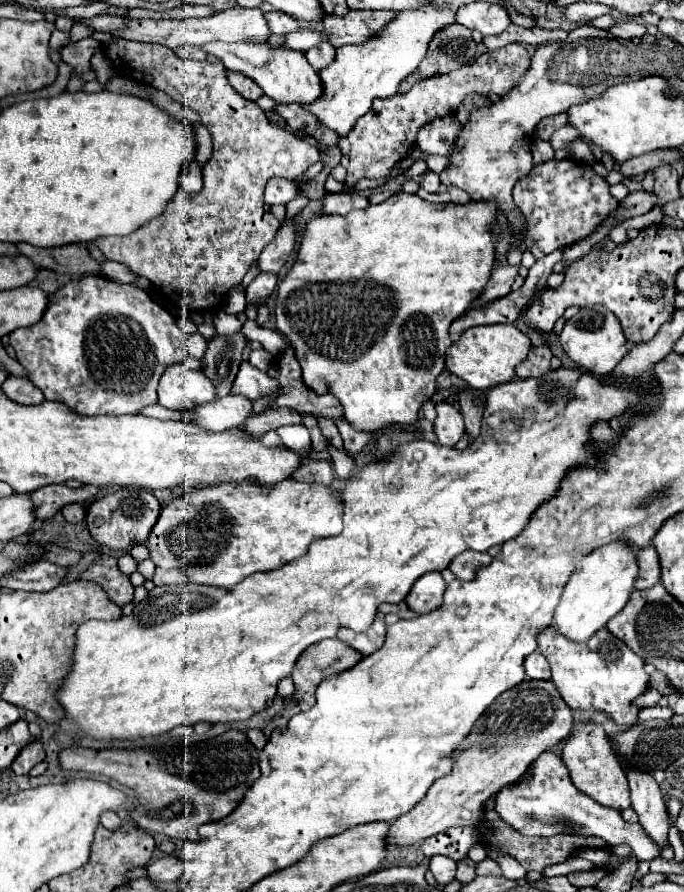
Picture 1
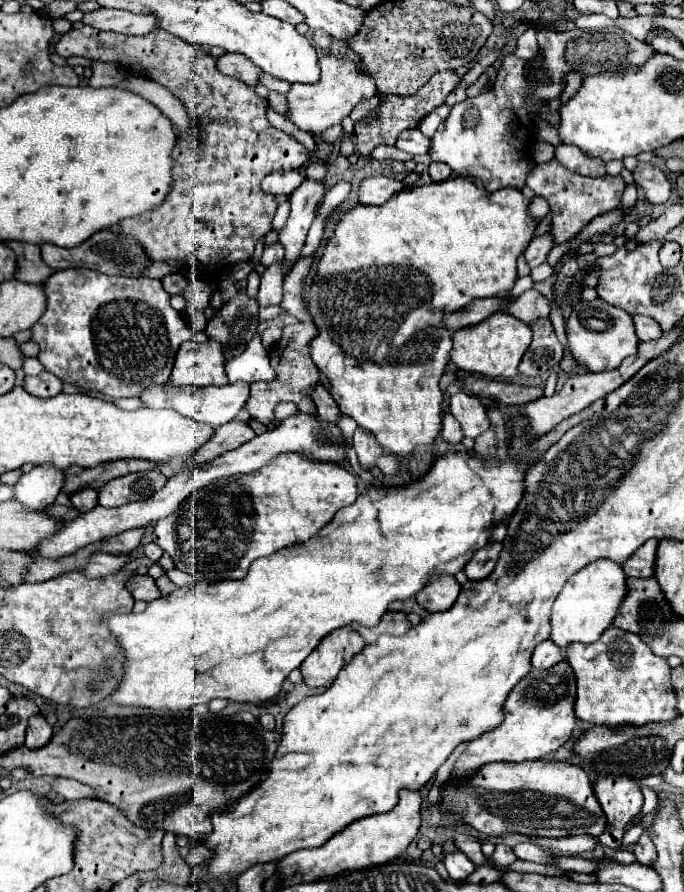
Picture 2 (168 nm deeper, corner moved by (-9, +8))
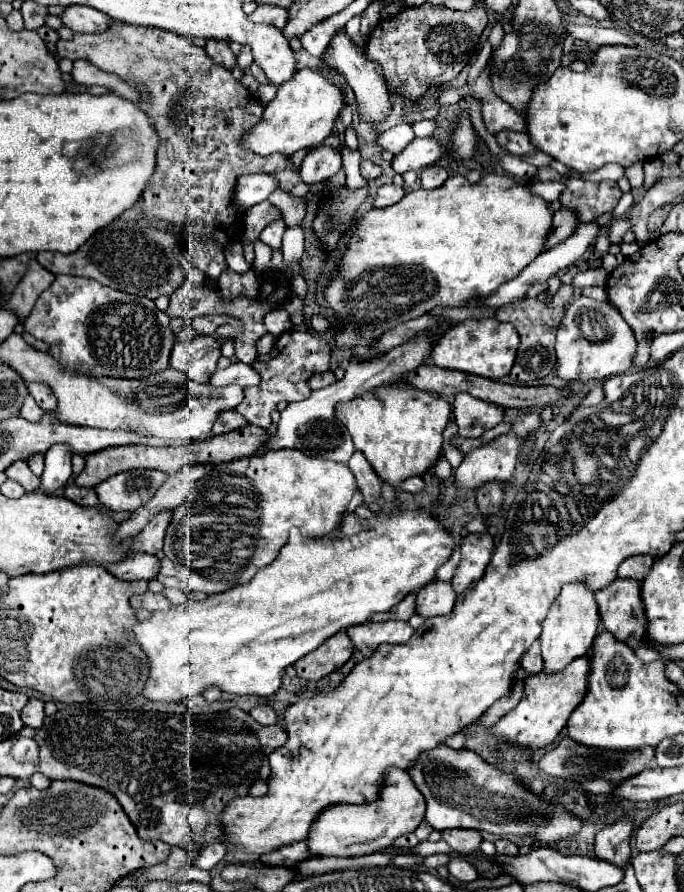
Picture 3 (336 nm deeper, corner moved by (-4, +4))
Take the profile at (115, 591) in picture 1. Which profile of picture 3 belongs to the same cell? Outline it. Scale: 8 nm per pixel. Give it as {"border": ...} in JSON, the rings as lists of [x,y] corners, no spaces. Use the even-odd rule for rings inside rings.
{"border":[[[146,591],[146,593],[142,593],[142,595],[134,595],[132,599],[130,599],[130,605],[134,607],[134,609],[148,609],[148,611],[156,611],[156,609],[170,609],[172,607],[172,603],[164,597],[164,595],[160,595],[160,593],[150,593],[150,591]]]}

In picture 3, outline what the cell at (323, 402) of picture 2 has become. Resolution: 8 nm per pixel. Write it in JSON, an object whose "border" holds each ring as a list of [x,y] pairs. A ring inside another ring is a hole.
{"border":[[[326,371],[326,373],[318,373],[318,375],[310,377],[308,381],[310,381],[308,387],[310,387],[312,391],[318,391],[318,389],[322,389],[322,387],[332,385],[336,379],[334,379],[334,373],[332,373],[332,371]]]}

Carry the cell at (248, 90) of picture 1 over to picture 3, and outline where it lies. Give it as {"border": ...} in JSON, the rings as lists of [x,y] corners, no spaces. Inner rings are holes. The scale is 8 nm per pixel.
{"border":[[[206,41],[206,53],[210,55],[210,59],[214,63],[226,67],[228,71],[232,71],[236,67],[236,57],[224,41]]]}

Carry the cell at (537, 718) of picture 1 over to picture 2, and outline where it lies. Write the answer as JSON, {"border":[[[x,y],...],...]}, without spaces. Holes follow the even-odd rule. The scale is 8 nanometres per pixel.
{"border":[[[559,661],[555,667],[547,671],[531,669],[519,685],[509,693],[505,701],[505,721],[499,725],[499,729],[493,729],[491,733],[483,733],[483,737],[477,737],[467,745],[467,749],[461,753],[459,761],[455,763],[453,773],[469,775],[481,765],[489,761],[533,761],[543,759],[549,753],[555,753],[563,743],[571,739],[571,731],[575,725],[575,673],[567,661]]]}

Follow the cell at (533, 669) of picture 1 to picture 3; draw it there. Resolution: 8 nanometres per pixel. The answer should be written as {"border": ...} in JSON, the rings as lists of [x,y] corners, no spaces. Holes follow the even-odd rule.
{"border":[[[534,641],[534,645],[524,653],[524,657],[522,657],[522,669],[526,673],[530,673],[530,675],[534,675],[534,673],[538,673],[538,671],[544,669],[544,659],[540,655],[538,641]]]}

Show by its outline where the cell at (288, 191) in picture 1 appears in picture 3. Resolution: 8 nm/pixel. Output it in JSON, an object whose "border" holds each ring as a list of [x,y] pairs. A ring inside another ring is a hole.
{"border":[[[246,175],[238,179],[236,203],[248,209],[260,201],[266,201],[278,189],[278,181],[272,175]]]}

